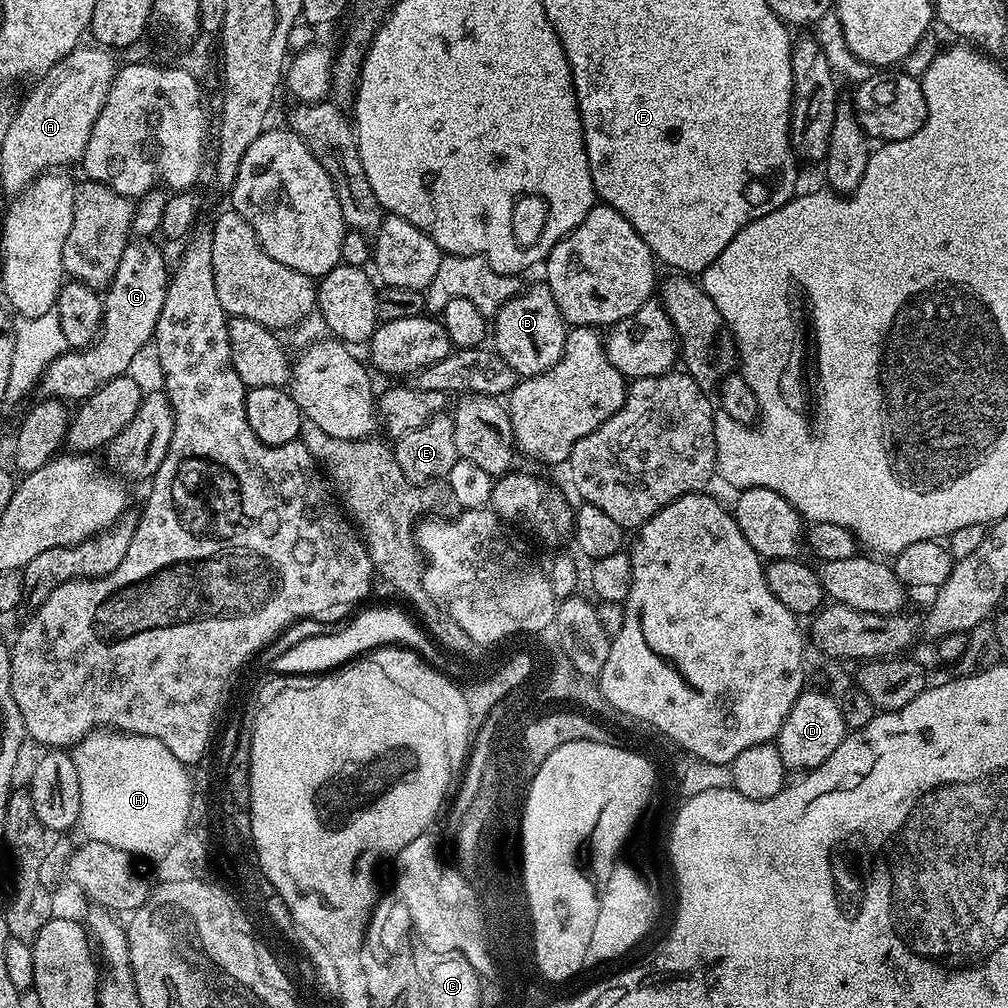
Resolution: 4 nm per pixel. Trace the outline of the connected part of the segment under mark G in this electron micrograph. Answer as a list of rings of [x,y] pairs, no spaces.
[[[148,238],[133,239],[122,250],[118,270],[114,270],[112,283],[102,296],[104,319],[95,340],[83,350],[68,350],[48,366],[38,383],[39,395],[65,402],[79,402],[97,392],[106,382],[125,375],[144,347],[153,343],[158,326],[158,314],[162,314],[162,302],[166,302],[166,290],[170,279],[169,265],[164,265],[160,248]]]

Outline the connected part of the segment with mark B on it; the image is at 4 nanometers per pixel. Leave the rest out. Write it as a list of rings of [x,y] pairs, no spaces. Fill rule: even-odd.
[[[540,282],[533,288],[527,288],[510,298],[496,311],[490,324],[490,340],[494,345],[494,351],[506,358],[506,362],[510,362],[510,366],[520,378],[537,376],[557,364],[564,353],[569,329],[558,310],[558,302],[554,302],[554,294],[550,294],[547,283]]]

